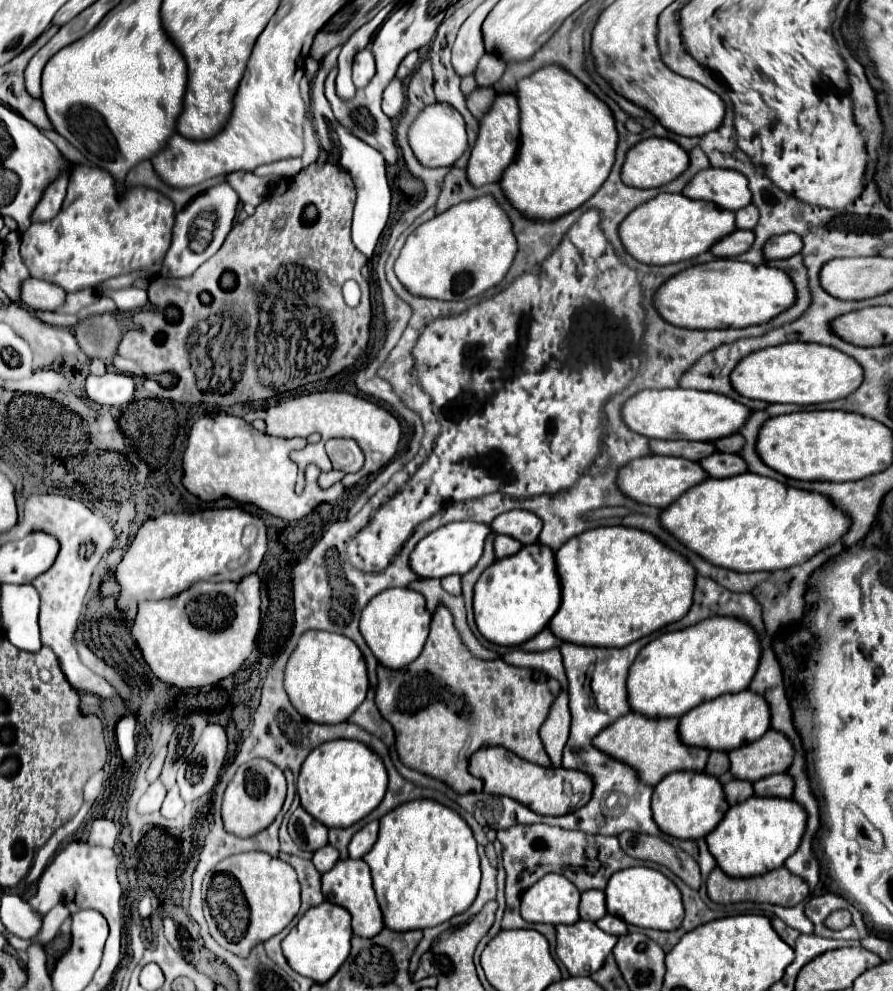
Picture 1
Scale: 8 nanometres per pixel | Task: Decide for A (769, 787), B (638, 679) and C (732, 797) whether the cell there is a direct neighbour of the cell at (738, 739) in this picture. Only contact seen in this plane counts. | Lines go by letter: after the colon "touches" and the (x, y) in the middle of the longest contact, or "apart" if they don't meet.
A: apart
B: touches (713, 699)
C: apart

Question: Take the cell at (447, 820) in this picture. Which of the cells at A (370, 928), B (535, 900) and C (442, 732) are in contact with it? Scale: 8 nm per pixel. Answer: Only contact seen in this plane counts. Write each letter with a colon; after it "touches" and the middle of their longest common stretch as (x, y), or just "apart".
A: touches (374, 891)
B: apart
C: apart

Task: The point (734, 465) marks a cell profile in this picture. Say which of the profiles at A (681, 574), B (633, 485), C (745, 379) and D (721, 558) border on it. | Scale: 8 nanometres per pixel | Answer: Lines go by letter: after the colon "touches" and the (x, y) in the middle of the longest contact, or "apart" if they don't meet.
A: apart
B: touches (703, 469)
C: apart
D: touches (727, 477)

